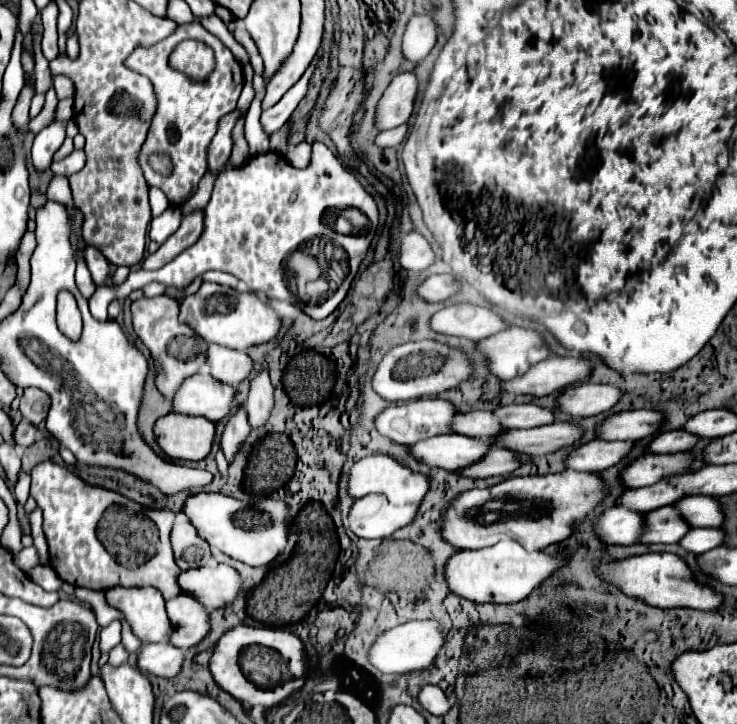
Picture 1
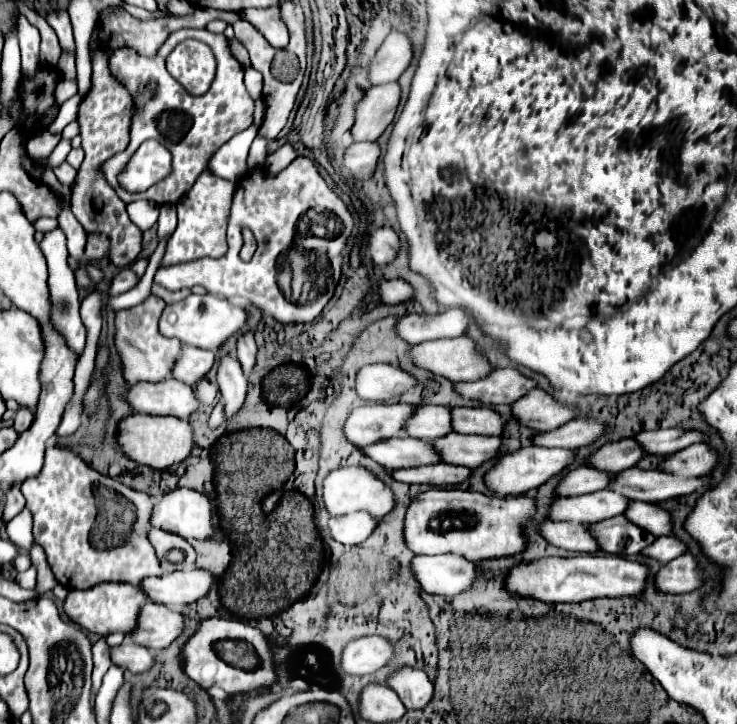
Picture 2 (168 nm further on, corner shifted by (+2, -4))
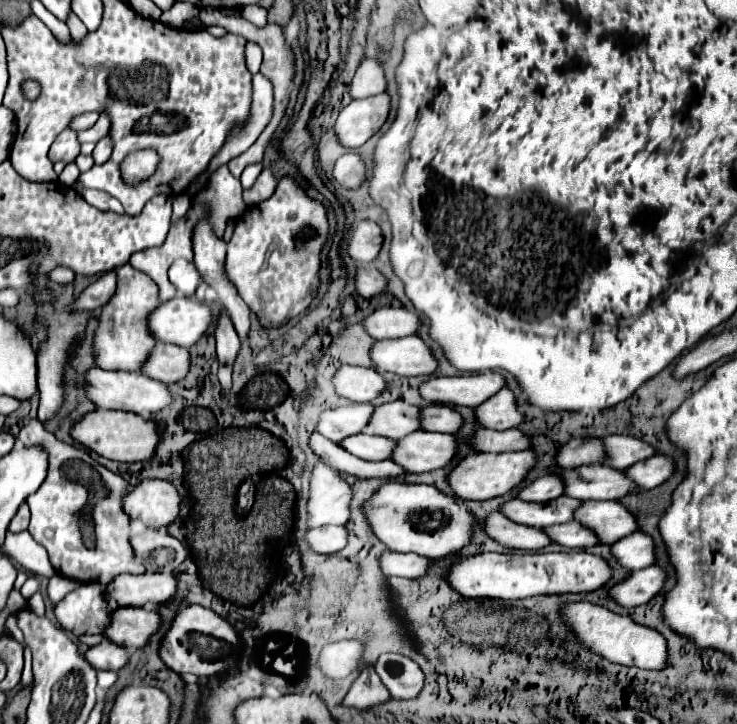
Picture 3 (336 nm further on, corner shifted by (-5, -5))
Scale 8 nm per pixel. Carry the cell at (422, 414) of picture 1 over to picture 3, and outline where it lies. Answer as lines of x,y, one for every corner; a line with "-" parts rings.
349,404
333,410
325,410
317,422
317,432
331,442
341,442
347,434
359,434
367,428
373,404

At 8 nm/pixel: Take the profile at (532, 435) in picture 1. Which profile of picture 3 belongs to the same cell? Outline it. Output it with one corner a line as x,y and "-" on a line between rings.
415,430
395,442
391,460
405,472
429,472
445,468
455,450
457,444
451,434

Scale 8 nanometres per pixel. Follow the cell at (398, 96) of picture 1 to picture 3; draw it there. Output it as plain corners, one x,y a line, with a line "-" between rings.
385,92
363,100
353,100
341,110
335,122
335,136
343,148
355,150
383,126
387,116
389,96

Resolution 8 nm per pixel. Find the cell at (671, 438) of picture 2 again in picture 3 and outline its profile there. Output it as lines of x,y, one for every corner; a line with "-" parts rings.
605,436
603,440
603,452
605,452
605,464
615,470
625,470
625,466
631,466
643,458
649,458
655,454
655,450
645,444
643,440
631,438
631,436

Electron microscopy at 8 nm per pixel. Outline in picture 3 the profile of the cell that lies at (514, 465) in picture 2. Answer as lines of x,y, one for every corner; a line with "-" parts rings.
501,452
501,454
469,454
457,462
457,466
447,474
449,488
461,500
487,500
501,496
517,486
527,472
535,466
535,452

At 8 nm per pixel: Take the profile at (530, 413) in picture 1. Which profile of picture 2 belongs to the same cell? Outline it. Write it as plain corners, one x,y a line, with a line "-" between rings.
460,407
452,409
454,431
456,433
476,433
476,435
500,435
504,433
506,419
486,407

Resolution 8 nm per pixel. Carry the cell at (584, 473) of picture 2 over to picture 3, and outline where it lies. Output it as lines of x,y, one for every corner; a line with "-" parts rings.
547,474
547,476
537,478
529,486
521,488
517,492
517,498
525,502
549,502
549,500
559,498
561,492
563,492
563,480

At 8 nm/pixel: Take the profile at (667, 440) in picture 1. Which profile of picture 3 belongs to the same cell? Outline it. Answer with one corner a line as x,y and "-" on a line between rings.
575,438
557,450
555,460
563,468
575,468
583,464
601,464
605,454
599,438

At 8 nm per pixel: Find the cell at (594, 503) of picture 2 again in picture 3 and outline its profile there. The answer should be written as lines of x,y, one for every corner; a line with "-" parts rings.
559,496
545,504
523,502
513,498
505,502
499,512
515,524
523,524
531,528
547,528
553,524
563,524
573,520
573,512
579,508
579,504
581,504
579,500
567,496

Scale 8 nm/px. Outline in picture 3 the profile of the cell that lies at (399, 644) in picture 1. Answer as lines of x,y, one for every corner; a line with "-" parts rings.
341,640
341,642
333,642
327,644
321,654
319,654
319,668
327,678
345,678
349,676
353,670
359,670
359,658
363,652
363,644
359,640

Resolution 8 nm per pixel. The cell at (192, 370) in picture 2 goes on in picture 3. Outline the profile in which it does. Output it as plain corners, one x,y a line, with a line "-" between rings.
159,342
143,364
143,374
157,382
177,382
185,378
189,370
189,350
173,344

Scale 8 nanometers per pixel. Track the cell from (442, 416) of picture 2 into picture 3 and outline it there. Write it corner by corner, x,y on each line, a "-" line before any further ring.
387,402
375,406
369,418
369,434
385,438
403,438
411,430
419,430
419,410
407,402

